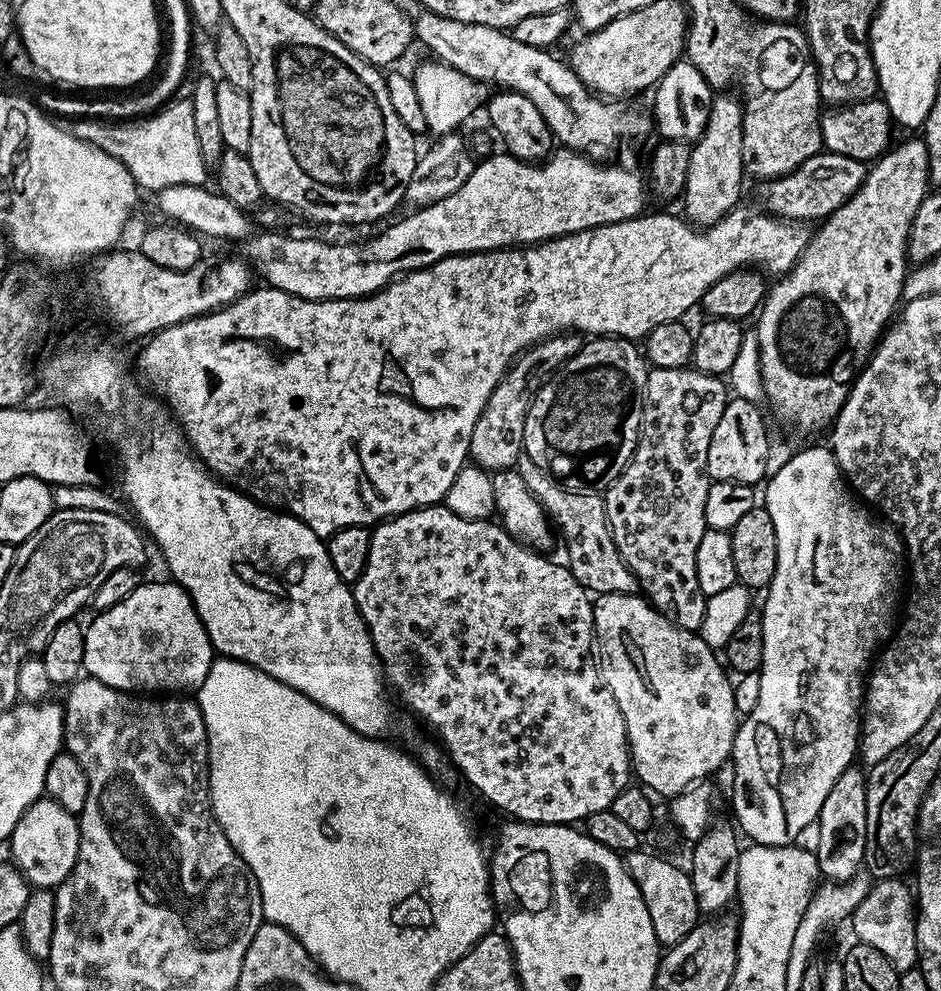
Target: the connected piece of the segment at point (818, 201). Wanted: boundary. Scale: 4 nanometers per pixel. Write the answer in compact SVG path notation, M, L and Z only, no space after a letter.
M821 150L814 158L802 162L802 166L798 170L780 176L777 180L767 181L767 211L773 216L780 217L781 220L823 221L859 190L864 181L865 173L865 161L846 158L842 154Z

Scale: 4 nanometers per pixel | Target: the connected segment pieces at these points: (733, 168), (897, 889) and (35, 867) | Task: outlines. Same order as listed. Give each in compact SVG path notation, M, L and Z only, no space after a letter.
M728 94L713 95L706 130L691 145L682 203L684 202L685 212L683 215L693 226L714 225L741 203L740 191L744 188L744 180L746 181L742 162L744 106L739 95L724 95Z
M903 879L877 880L871 885L855 913L850 917L850 925L856 931L855 939L862 944L874 946L894 966L896 972L908 972L917 967L918 938L916 937L916 913L914 892L904 885Z
M41 798L22 814L18 826L10 837L12 844L11 863L32 888L57 889L60 883L74 870L74 862L80 849L80 822L73 813L62 810L58 802Z

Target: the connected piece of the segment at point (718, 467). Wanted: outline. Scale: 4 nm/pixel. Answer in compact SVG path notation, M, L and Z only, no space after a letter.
M732 398L724 405L722 418L718 418L718 426L714 426L714 434L710 434L710 450L706 458L709 481L721 480L756 486L769 475L768 428L764 425L764 416L760 413L759 406L751 404L750 401L751 399L748 398Z

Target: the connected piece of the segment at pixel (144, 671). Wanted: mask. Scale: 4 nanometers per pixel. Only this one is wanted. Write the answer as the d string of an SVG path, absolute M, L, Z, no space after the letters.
M141 582L135 590L126 594L126 598L122 598L122 602L93 615L92 625L89 623L84 629L84 672L91 679L137 694L188 694L191 688L192 691L199 689L200 683L208 677L214 649L188 591L175 582L167 583Z

